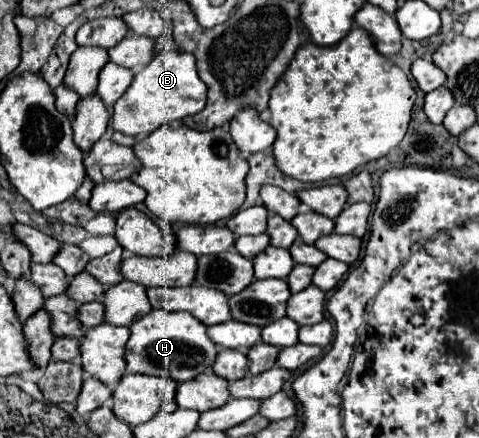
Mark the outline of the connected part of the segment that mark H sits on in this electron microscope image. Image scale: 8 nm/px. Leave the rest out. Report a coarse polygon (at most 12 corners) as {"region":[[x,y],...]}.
{"region":[[188,312],[130,326],[128,370],[176,382],[210,372],[218,346]]}

